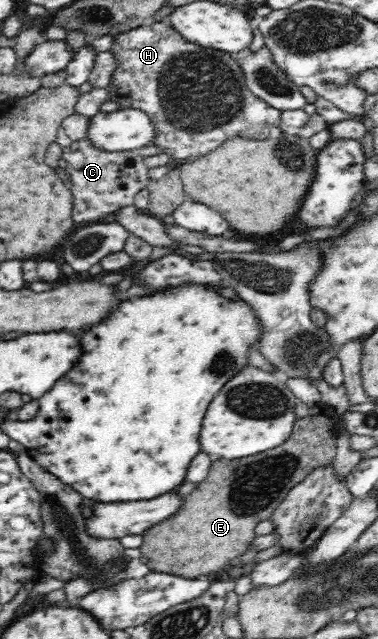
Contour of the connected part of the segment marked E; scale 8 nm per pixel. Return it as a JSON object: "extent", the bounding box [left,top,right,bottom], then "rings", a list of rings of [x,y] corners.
{"extent":[141,404,338,578],"rings":[[[316,404],[307,416],[296,418],[292,433],[281,446],[275,446],[273,450],[265,450],[261,454],[253,454],[249,458],[241,458],[233,462],[227,462],[227,460],[213,462],[207,478],[189,496],[183,498],[179,512],[143,532],[141,562],[145,562],[155,572],[171,572],[171,574],[187,578],[212,577],[221,570],[221,566],[234,563],[256,537],[253,533],[255,526],[263,520],[268,520],[289,490],[298,485],[312,471],[312,468],[322,467],[335,460],[338,422],[338,415],[335,415],[330,408],[325,404]]]}

